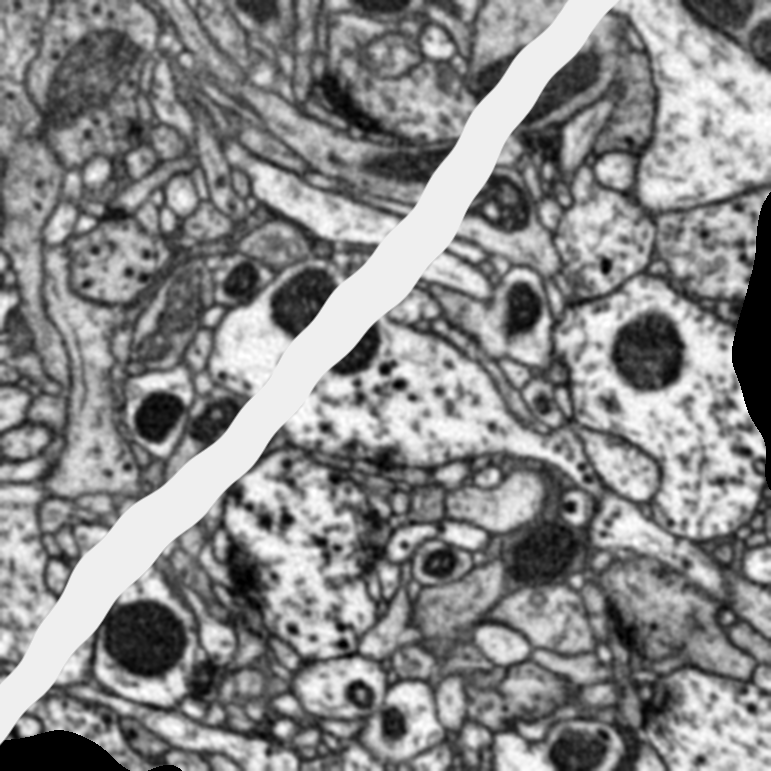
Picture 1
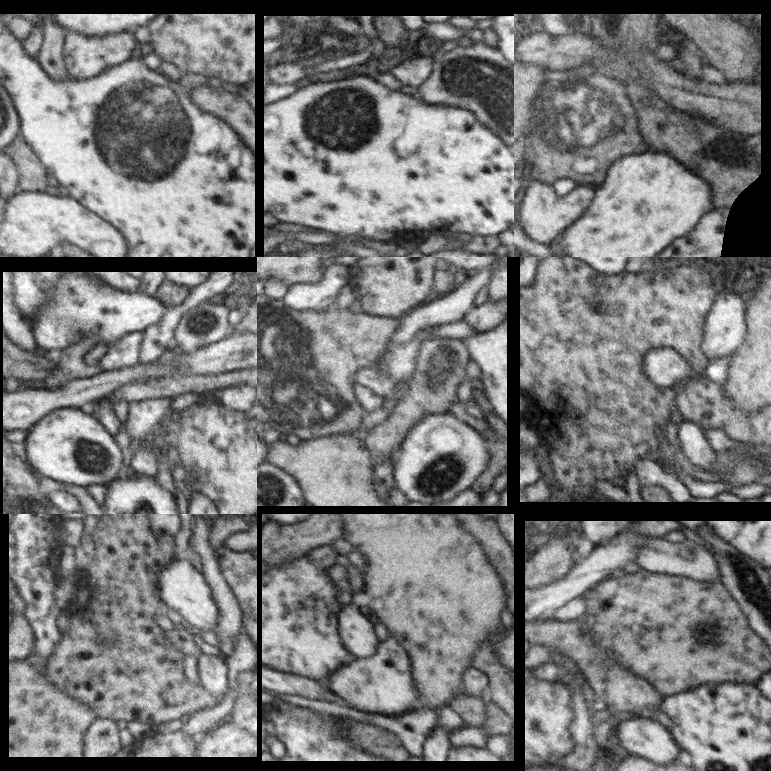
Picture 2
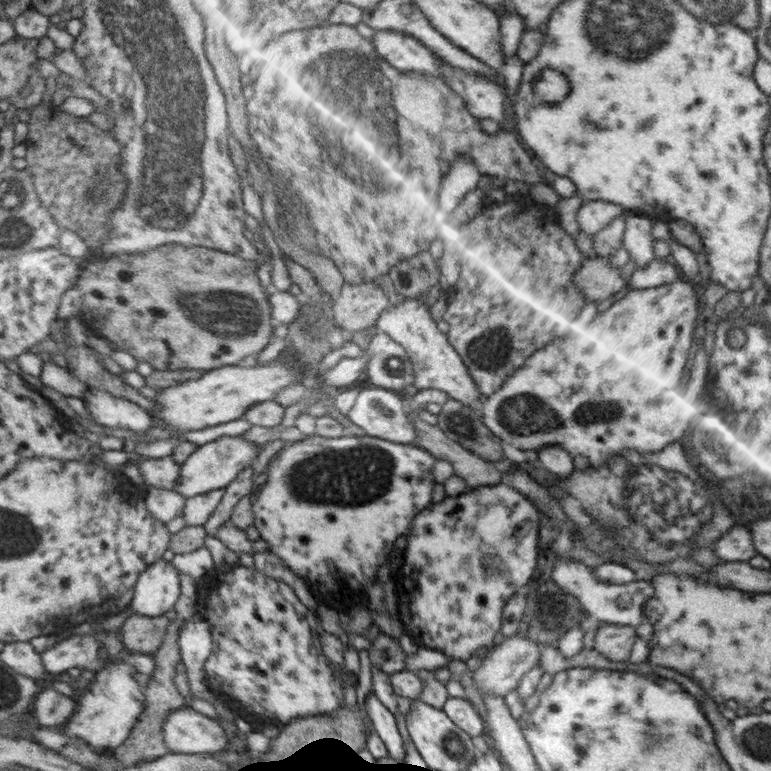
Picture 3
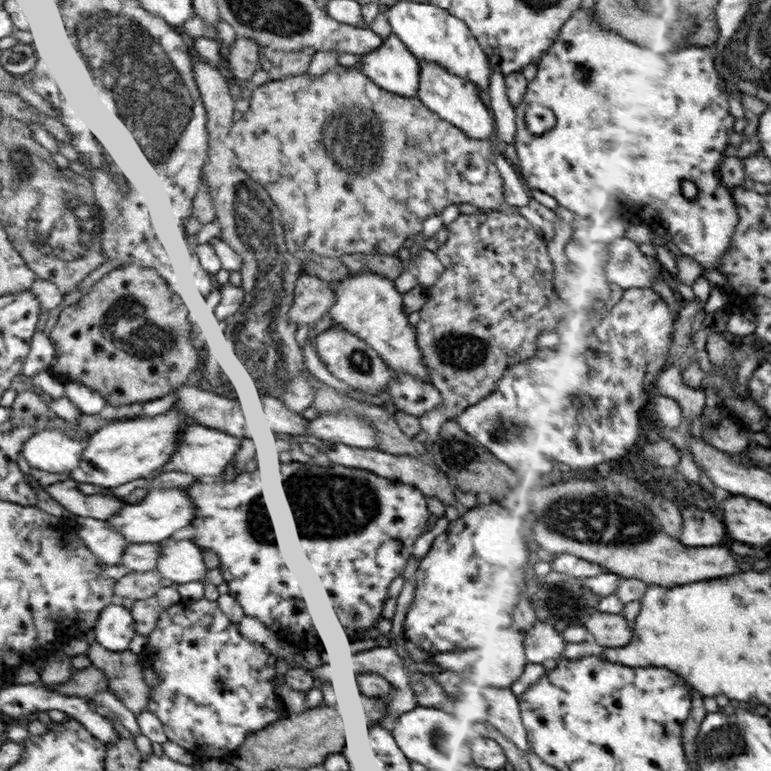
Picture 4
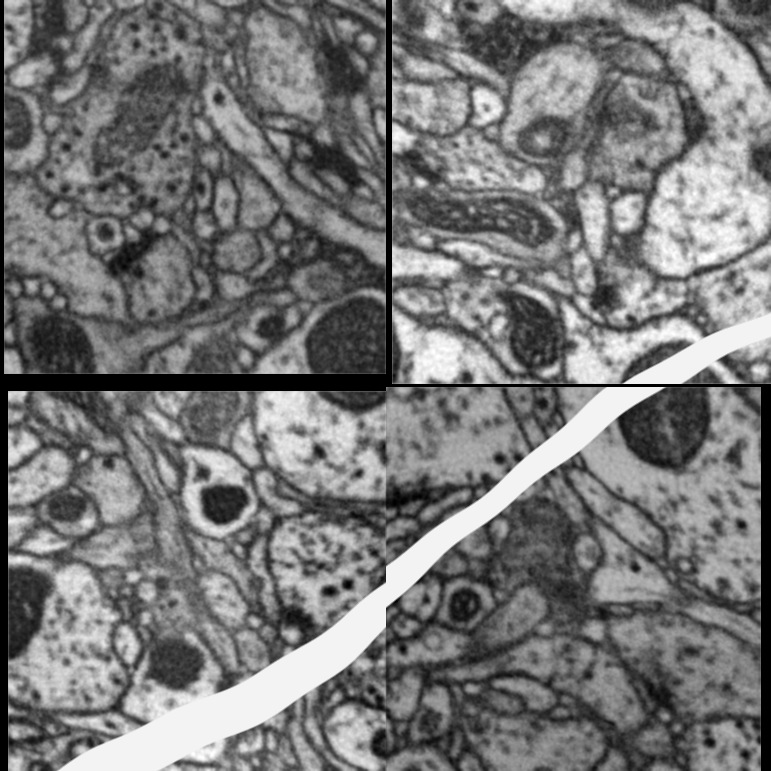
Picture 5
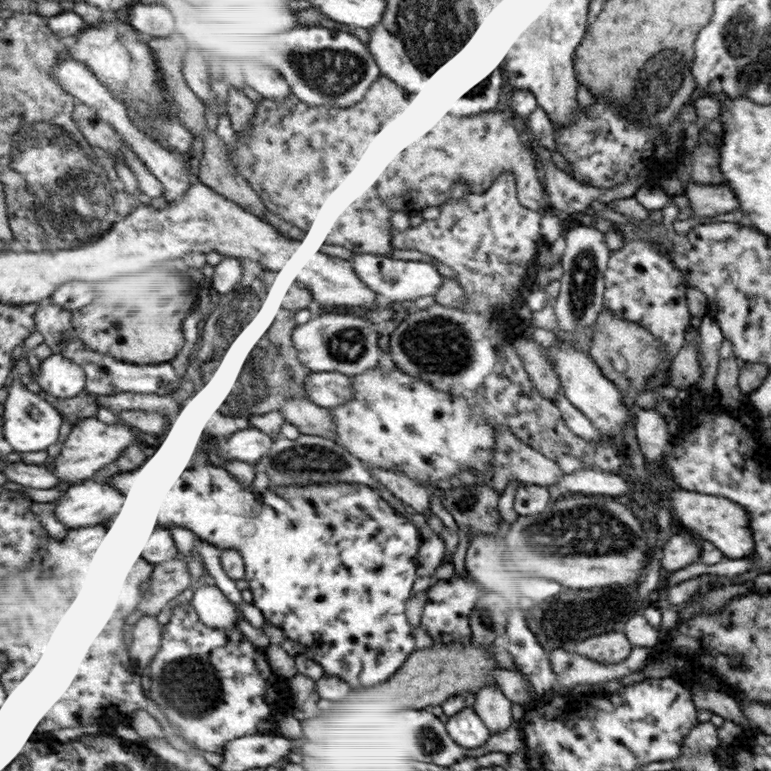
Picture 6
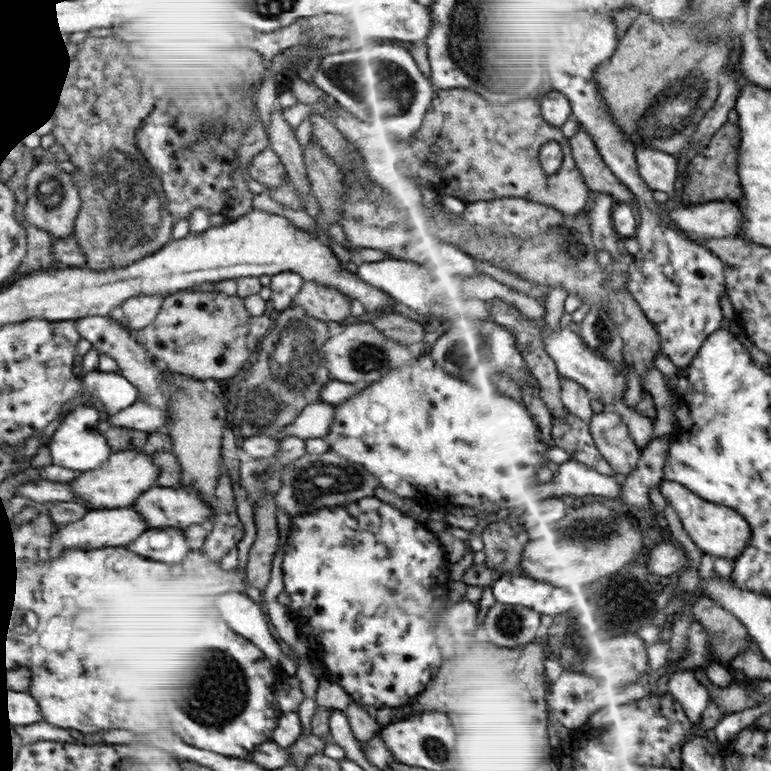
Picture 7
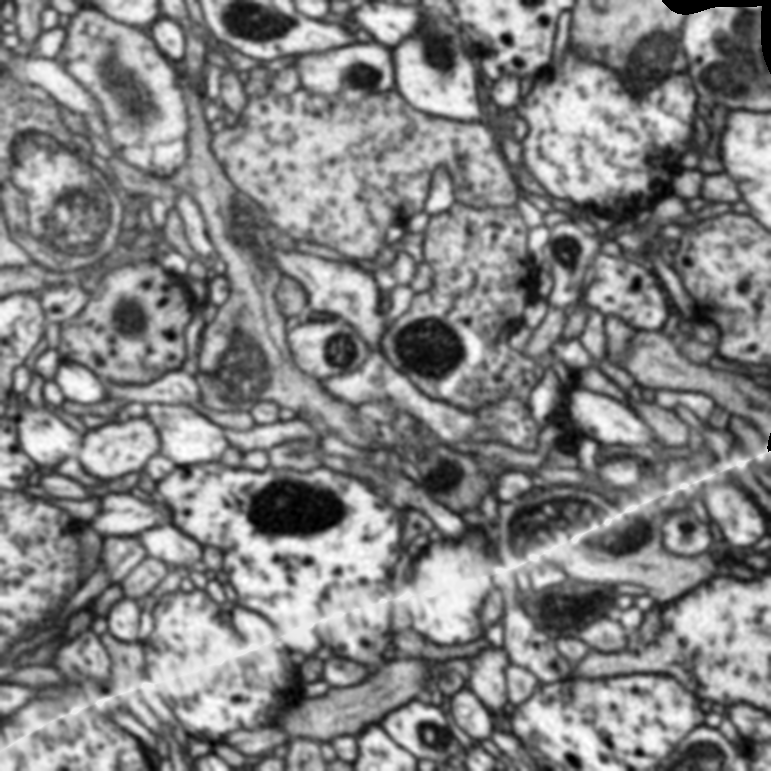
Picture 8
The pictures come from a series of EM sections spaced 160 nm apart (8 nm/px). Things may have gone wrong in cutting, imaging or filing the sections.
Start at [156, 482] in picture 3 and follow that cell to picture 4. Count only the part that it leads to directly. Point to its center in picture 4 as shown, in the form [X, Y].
[67, 494]

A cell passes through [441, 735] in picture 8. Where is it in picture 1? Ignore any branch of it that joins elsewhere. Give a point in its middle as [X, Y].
[349, 688]

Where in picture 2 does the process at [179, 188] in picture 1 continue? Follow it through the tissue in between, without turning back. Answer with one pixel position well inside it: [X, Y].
[214, 671]

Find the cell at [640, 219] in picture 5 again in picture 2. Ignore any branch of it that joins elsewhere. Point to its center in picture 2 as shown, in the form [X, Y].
[543, 216]

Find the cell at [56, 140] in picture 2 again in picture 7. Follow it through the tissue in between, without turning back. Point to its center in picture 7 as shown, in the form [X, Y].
[738, 440]

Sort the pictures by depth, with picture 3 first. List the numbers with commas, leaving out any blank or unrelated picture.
3, 4, 8, 6, 7, 1, 5, 2

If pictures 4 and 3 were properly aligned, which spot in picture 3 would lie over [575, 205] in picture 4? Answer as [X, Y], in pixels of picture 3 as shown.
[589, 181]

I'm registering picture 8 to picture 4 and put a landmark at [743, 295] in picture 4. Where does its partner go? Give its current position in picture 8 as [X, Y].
[721, 311]

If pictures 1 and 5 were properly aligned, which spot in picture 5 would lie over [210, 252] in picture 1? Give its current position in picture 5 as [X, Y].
[253, 288]

